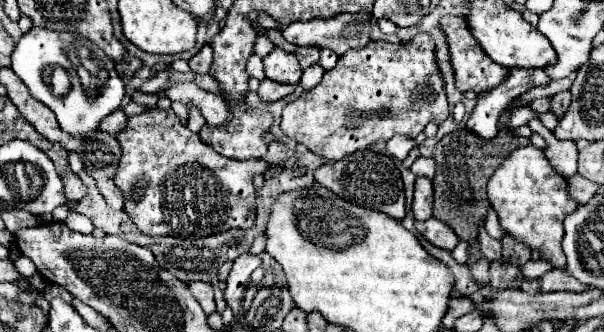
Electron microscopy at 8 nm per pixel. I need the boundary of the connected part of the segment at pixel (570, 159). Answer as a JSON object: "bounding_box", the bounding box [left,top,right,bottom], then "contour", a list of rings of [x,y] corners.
{"bounding_box":[528,118,578,178],"contour":[[[532,118],[528,122],[528,126],[532,128],[532,132],[538,132],[548,142],[548,148],[544,150],[544,154],[546,154],[550,166],[564,178],[574,176],[578,172],[576,170],[576,166],[578,166],[576,142],[572,142],[572,140],[556,140],[552,136],[552,132],[546,130],[538,118]]]}

